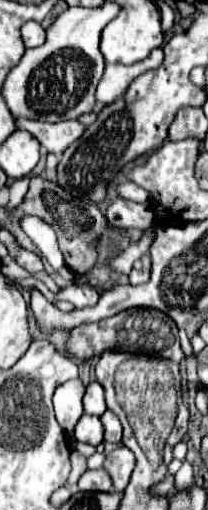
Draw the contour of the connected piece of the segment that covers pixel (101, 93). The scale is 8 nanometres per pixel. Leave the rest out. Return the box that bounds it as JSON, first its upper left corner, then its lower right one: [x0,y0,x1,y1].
[96,48,164,104]

